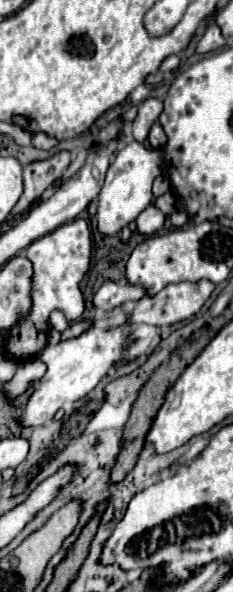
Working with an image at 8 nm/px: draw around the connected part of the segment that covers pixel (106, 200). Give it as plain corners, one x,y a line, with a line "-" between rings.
132,141
128,147
116,153
112,165
106,173
106,183
98,195
98,233
108,237
118,237
124,227
128,227
152,201
152,181
162,173
162,153
160,151
148,151
144,145

